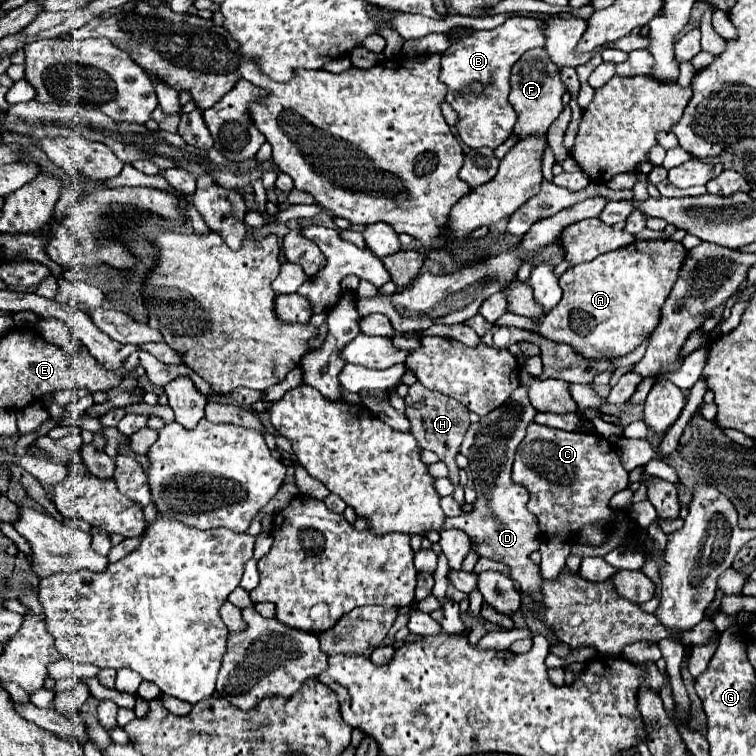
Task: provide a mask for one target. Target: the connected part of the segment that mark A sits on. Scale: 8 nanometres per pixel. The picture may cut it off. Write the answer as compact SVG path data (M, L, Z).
M635 240L633 244L607 252L591 262L575 264L561 276L563 296L545 318L533 322L505 312L495 326L535 330L553 342L573 346L585 358L619 358L635 350L659 324L661 306L677 282L687 250L673 240Z

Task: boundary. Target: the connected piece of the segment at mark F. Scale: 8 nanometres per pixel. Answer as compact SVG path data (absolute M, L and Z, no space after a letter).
M533 48L521 56L513 70L511 70L511 92L509 92L509 104L519 114L515 124L515 134L521 138L525 136L537 136L545 134L549 126L557 120L557 116L563 110L561 96L567 92L567 86L561 80L561 68L551 62L545 48Z

